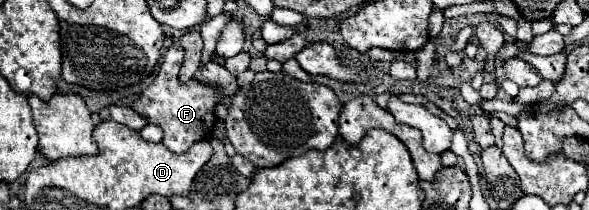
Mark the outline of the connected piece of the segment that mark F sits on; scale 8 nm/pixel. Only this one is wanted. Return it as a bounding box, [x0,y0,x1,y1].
[133,44,217,154]

